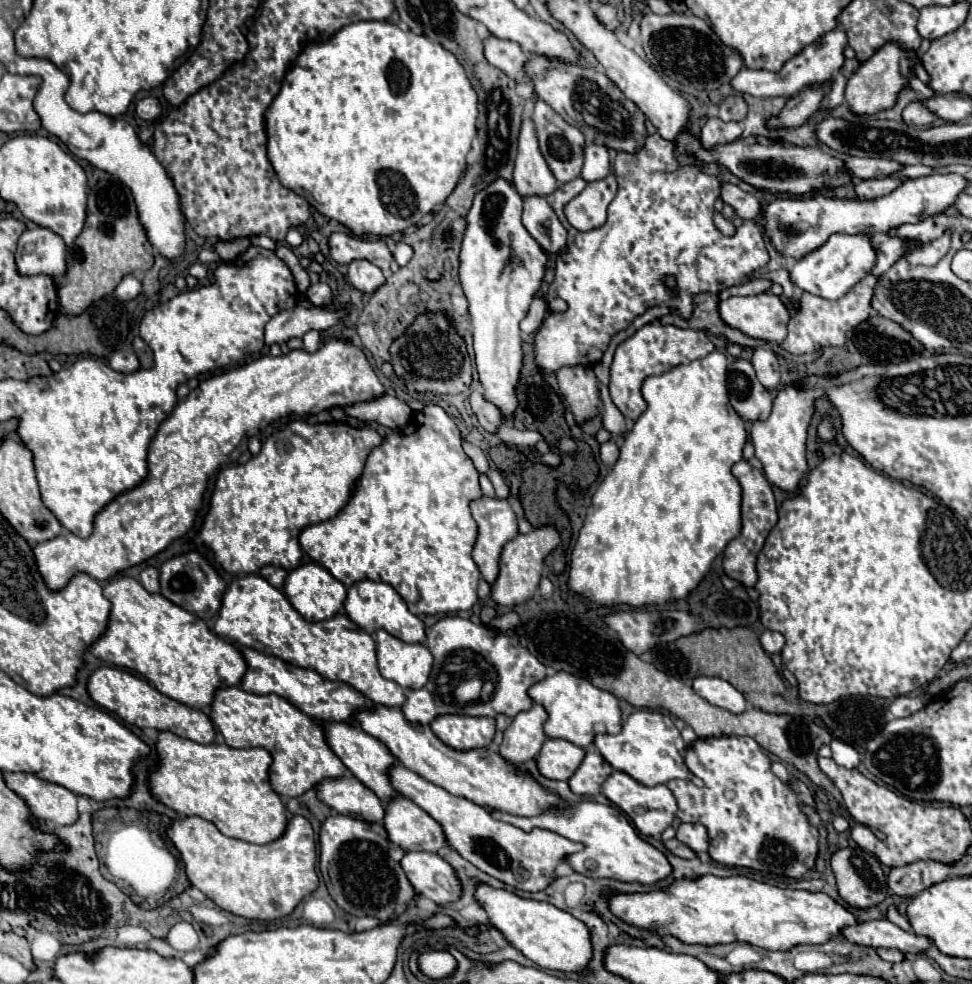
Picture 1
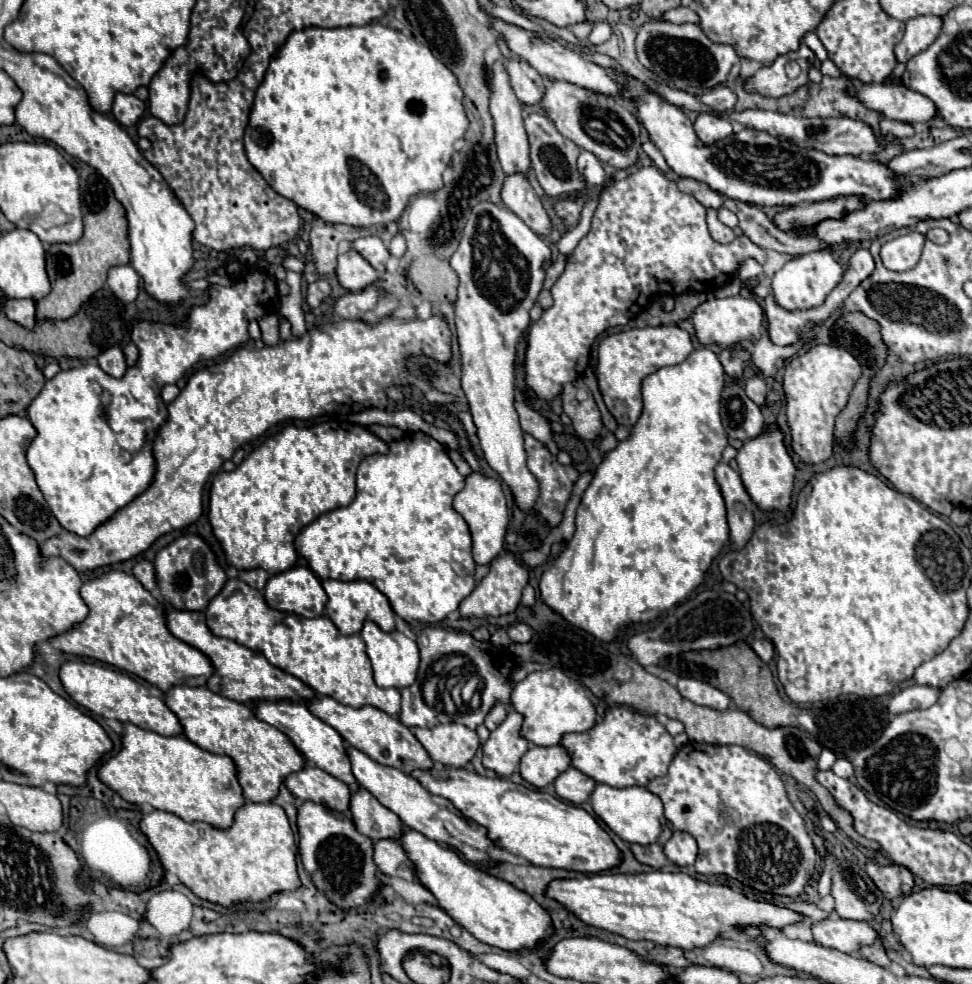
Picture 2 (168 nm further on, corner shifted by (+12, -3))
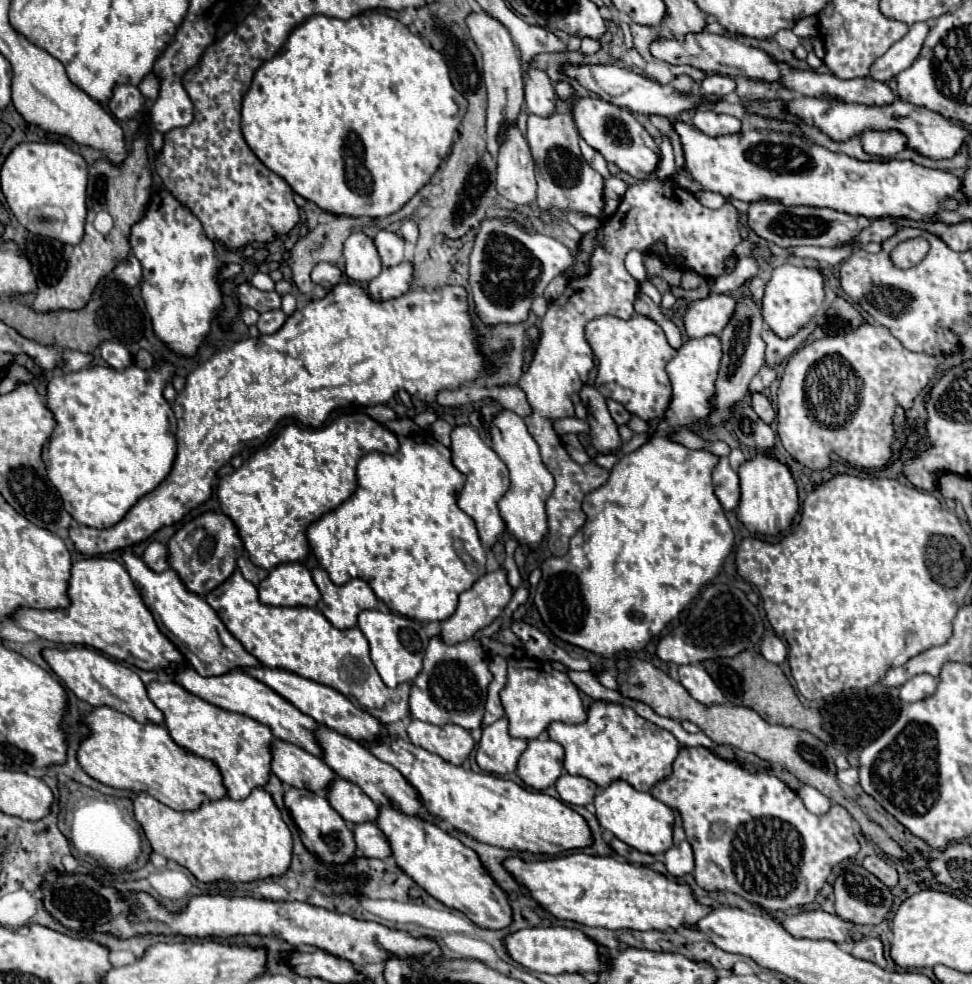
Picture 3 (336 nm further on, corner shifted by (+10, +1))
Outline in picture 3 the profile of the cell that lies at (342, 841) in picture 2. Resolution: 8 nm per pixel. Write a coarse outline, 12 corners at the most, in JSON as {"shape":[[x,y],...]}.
{"shape":[[290,788],[284,804],[308,852],[354,860],[354,832],[326,796]]}

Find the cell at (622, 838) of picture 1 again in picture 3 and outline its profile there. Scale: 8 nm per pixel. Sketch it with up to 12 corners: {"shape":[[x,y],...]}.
{"shape":[[398,736],[368,750],[428,812],[480,842],[548,856],[588,848],[568,804],[464,770]]}

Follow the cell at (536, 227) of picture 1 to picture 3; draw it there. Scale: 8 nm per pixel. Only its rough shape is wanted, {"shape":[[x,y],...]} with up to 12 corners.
{"shape":[[516,126],[500,146],[496,190],[516,206],[536,196],[534,160]]}

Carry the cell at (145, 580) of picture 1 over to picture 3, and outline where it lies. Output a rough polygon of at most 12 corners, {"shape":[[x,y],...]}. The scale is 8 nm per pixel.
{"shape":[[148,544],[142,560],[154,572],[170,568],[166,546]]}

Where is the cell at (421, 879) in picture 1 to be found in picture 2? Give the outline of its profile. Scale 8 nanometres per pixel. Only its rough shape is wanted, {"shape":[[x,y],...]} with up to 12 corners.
{"shape":[[396,840],[374,842],[374,864],[386,876],[412,878]]}

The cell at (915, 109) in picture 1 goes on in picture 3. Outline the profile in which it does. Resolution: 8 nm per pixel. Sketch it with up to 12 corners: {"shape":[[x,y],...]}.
{"shape":[[864,132],[868,154],[892,158],[906,148],[902,132]]}

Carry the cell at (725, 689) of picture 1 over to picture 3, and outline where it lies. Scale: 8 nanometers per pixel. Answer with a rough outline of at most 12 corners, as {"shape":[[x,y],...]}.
{"shape":[[680,666],[680,684],[700,704],[724,704],[702,666]]}

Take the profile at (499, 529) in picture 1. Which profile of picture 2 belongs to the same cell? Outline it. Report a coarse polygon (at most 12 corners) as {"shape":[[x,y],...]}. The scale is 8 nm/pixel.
{"shape":[[470,472],[454,510],[472,534],[476,564],[504,548],[508,506],[500,480]]}

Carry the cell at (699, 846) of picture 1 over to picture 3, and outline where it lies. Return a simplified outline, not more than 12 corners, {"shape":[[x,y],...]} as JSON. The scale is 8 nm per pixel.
{"shape":[[684,840],[664,852],[672,876],[694,870],[692,846]]}

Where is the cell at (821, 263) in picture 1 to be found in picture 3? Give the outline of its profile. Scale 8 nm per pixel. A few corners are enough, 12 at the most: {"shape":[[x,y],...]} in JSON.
{"shape":[[776,266],[762,316],[780,338],[824,306],[824,274]]}

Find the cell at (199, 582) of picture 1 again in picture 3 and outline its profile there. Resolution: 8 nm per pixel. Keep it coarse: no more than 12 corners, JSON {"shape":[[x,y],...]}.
{"shape":[[206,512],[170,538],[170,568],[206,596],[244,546],[228,516]]}

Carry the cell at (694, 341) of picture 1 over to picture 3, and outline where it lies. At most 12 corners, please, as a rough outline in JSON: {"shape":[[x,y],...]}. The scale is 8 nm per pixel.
{"shape":[[640,314],[586,326],[596,388],[646,422],[670,400],[664,330]]}

